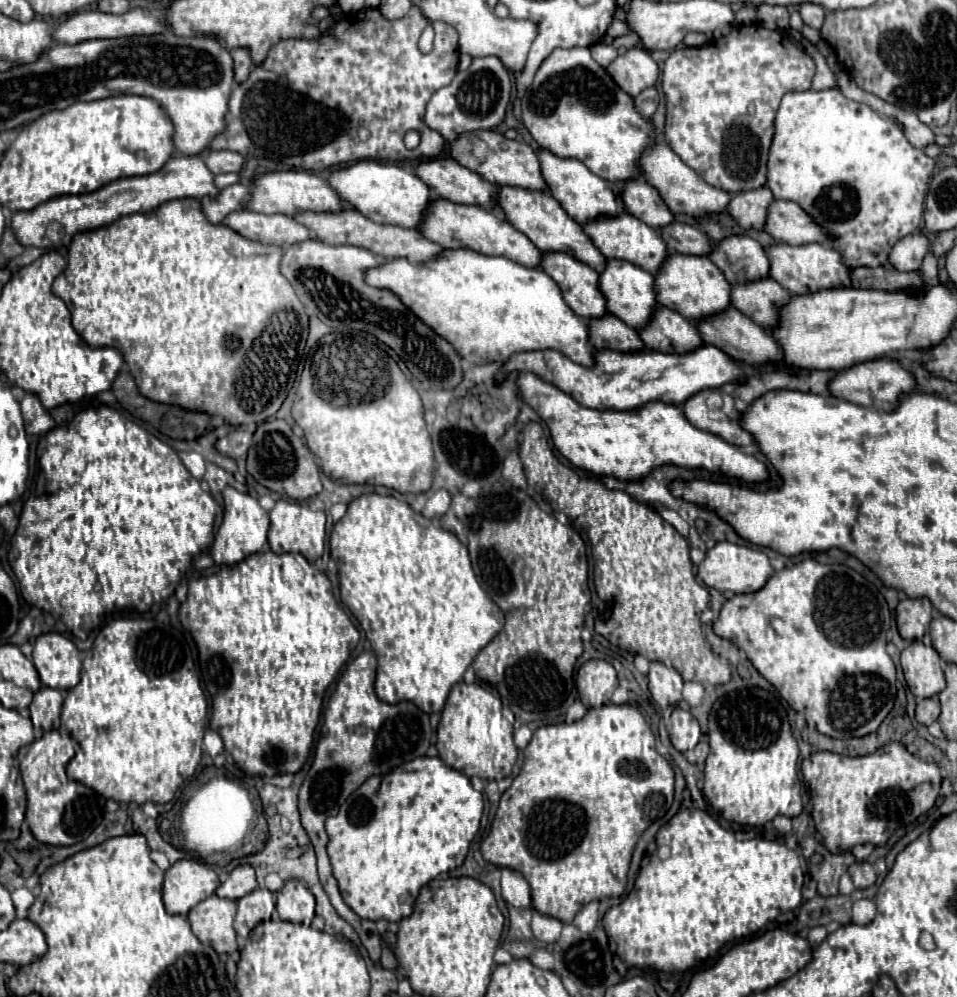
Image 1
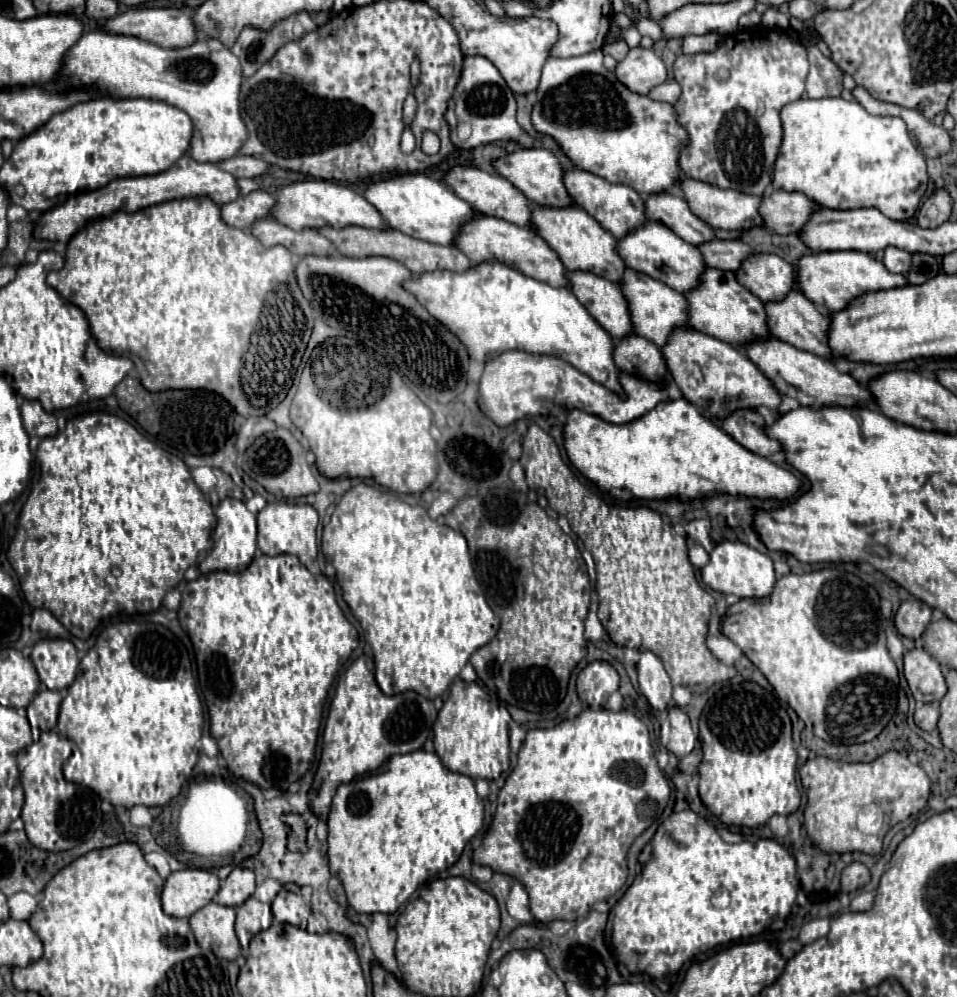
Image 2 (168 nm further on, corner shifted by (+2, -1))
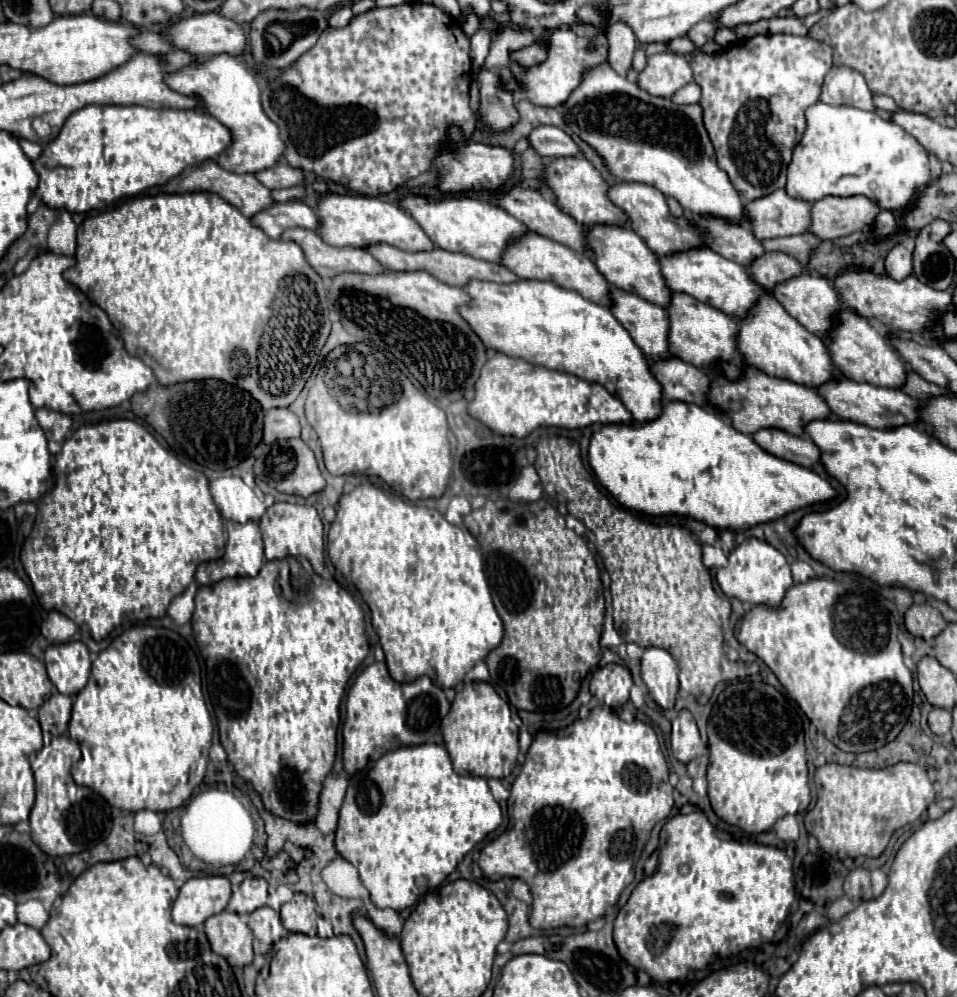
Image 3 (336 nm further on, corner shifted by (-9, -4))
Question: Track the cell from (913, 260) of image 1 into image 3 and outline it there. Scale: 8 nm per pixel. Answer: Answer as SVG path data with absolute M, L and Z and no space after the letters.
M896 244L888 252L884 266L886 266L886 276L890 276L892 280L904 280L912 274L912 252L904 244Z

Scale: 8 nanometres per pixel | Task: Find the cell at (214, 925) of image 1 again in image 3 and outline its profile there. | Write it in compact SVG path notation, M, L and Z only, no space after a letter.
M220 912L208 918L204 926L212 950L218 956L224 956L230 966L244 968L252 964L252 930L238 914Z

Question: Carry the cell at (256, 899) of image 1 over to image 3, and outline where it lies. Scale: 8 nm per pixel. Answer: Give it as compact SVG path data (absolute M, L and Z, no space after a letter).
M262 906L256 912L252 912L248 916L248 926L256 938L256 950L260 956L266 956L284 932L280 914L268 906Z

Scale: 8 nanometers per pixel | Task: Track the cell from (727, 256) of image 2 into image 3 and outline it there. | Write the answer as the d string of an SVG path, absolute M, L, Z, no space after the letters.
M768 252L764 260L756 260L756 264L748 268L748 272L752 272L752 276L756 276L756 280L760 280L760 284L764 284L766 288L774 288L776 284L800 276L804 272L804 266L788 254Z

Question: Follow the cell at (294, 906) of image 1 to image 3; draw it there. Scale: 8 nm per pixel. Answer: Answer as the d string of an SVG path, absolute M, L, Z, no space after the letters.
M294 894L294 898L286 904L282 904L280 918L286 930L300 932L308 936L316 936L316 920L318 914L314 910L314 900L306 894Z

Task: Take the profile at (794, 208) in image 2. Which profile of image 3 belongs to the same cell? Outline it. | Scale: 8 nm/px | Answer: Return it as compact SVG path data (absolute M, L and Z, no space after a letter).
M866 196L822 198L812 206L812 234L820 240L850 236L852 232L870 226L880 212L880 206Z

